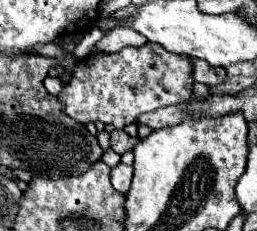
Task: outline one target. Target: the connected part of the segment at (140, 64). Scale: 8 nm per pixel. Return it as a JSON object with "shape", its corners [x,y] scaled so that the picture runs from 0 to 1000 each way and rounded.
{"shape":[[[611,186],[486,203],[455,229],[354,229],[300,273],[276,351],[230,411],[253,446],[253,489],[292,524],[393,524],[447,541],[447,558],[525,532],[549,489],[689,455],[735,420],[751,420],[751,264],[720,238],[658,229]]]}

